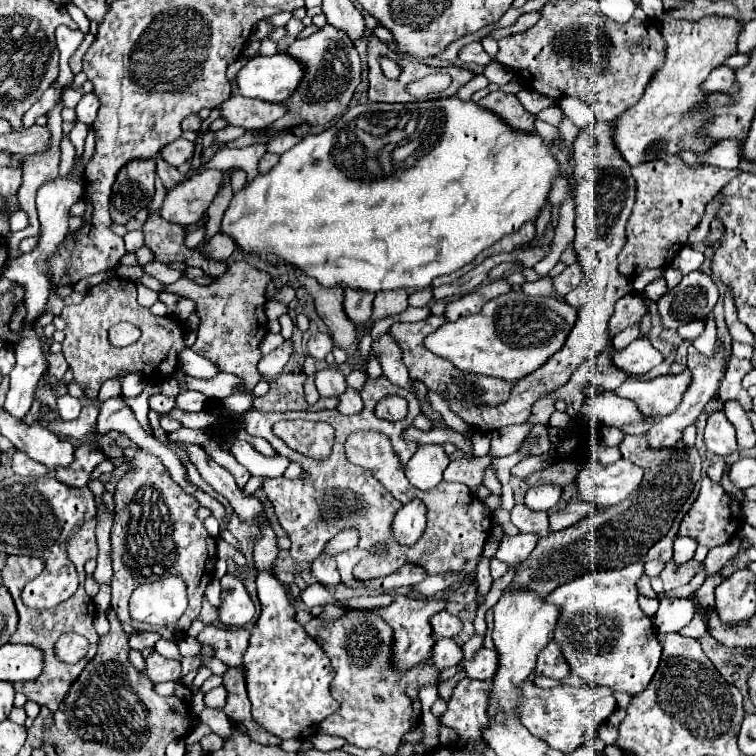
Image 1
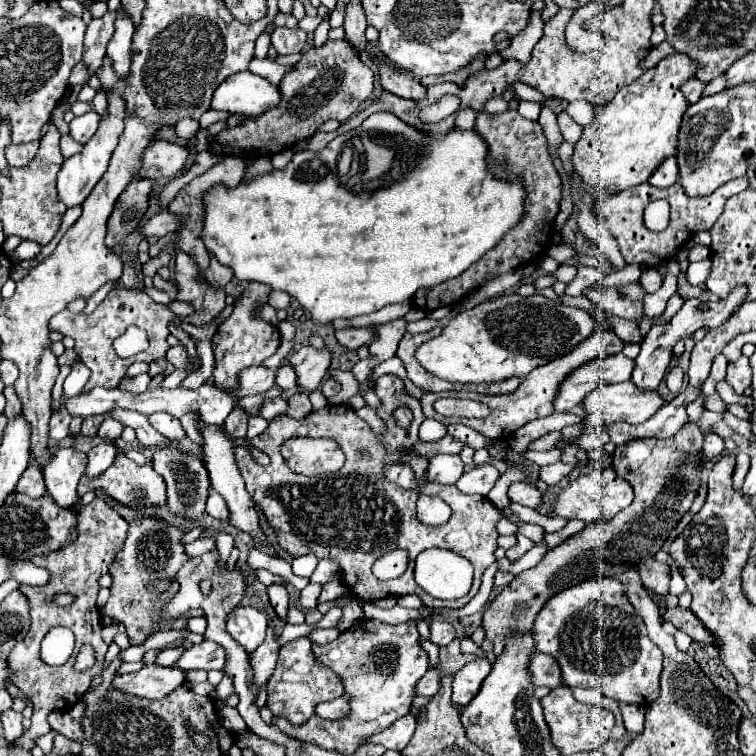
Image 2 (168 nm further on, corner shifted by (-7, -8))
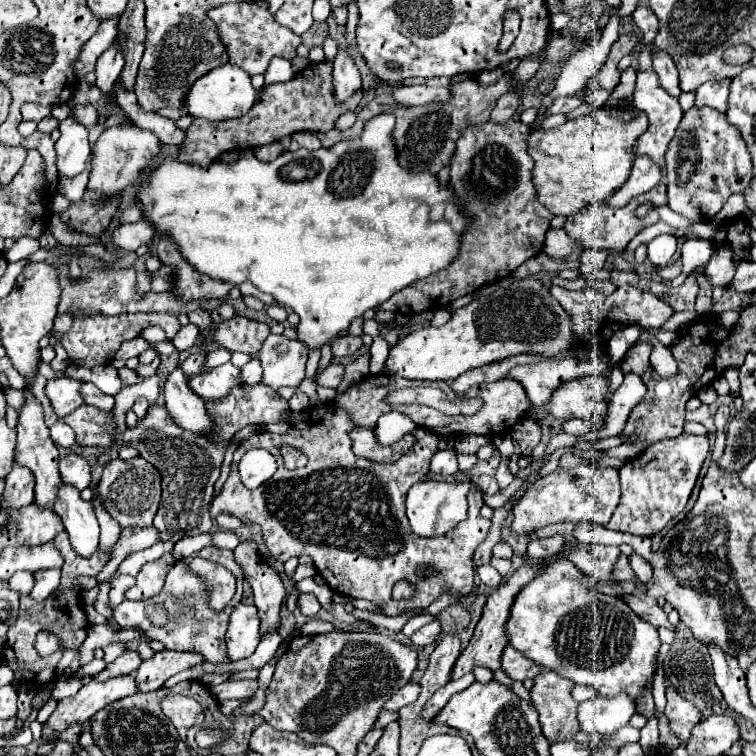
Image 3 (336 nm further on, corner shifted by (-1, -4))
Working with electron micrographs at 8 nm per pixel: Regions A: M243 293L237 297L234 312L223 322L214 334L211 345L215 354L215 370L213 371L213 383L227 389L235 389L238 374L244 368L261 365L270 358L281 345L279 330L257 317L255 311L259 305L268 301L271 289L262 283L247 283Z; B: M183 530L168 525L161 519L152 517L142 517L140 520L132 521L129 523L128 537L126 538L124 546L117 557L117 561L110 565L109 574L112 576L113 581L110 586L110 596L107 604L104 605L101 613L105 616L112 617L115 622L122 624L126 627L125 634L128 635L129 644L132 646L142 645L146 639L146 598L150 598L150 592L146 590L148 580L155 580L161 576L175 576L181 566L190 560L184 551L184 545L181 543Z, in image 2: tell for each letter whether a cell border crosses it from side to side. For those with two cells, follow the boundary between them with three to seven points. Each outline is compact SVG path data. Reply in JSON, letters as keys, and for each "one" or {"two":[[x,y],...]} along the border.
{"A":"one","B":"one"}

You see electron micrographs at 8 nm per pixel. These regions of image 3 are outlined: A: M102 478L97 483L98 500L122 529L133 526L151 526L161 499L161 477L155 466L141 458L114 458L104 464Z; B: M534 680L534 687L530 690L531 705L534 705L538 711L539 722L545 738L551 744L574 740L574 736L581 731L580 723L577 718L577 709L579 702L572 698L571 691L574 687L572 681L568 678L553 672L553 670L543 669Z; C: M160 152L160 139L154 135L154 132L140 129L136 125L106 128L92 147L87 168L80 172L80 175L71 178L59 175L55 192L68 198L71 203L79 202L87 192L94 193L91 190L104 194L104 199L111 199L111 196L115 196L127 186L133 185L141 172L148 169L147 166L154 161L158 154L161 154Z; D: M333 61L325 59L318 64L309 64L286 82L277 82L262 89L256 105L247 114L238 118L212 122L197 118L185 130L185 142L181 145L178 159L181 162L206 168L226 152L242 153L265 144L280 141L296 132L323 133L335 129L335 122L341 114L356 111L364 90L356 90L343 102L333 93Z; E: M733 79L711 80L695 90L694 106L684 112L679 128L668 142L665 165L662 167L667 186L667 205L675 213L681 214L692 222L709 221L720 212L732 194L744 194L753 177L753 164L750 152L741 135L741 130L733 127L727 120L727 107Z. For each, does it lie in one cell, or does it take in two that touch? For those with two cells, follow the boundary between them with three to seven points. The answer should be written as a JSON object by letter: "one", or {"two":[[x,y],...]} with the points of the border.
{"A":"one","B":"one","C":{"two":[[90,160],[91,168],[88,171],[86,184],[88,191]]},"D":"one","E":{"two":[[695,106],[710,106],[715,110],[726,111]]}}

